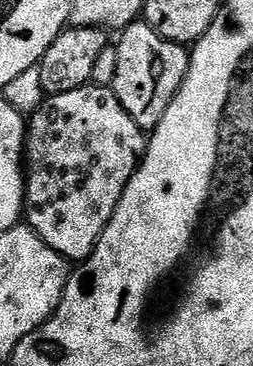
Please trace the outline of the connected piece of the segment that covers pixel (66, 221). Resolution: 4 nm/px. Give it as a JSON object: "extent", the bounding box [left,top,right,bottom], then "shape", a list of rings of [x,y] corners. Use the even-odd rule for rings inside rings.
{"extent":[24,84,147,264],"shape":[[[87,84],[72,92],[49,95],[42,103],[42,107],[29,119],[26,132],[26,149],[24,151],[26,208],[24,218],[30,229],[40,236],[40,240],[44,240],[44,244],[48,244],[48,248],[60,252],[60,256],[64,256],[71,263],[81,264],[85,262],[90,253],[94,251],[94,245],[100,240],[104,228],[112,220],[112,216],[116,212],[116,204],[120,204],[120,196],[124,196],[124,188],[128,188],[128,180],[132,180],[132,176],[138,171],[138,164],[146,152],[147,141],[147,135],[138,127],[136,120],[132,120],[132,116],[128,116],[128,112],[124,112],[120,100],[114,95],[111,87]]]}

